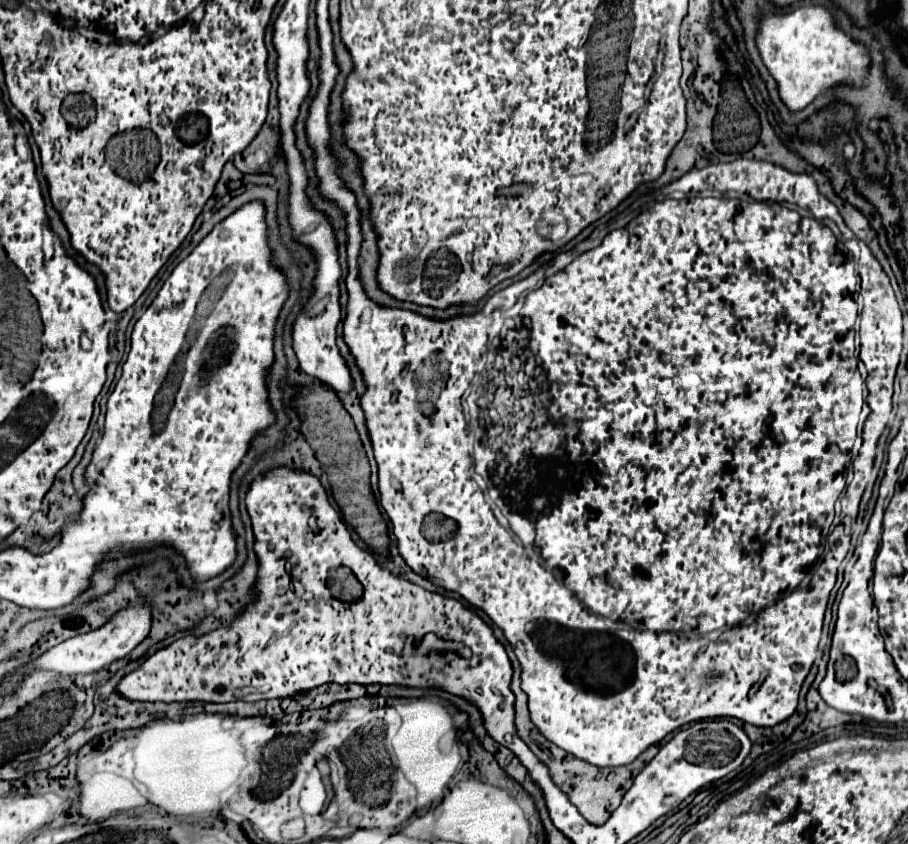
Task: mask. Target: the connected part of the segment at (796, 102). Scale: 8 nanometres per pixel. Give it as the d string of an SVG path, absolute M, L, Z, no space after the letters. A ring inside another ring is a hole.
M823 5L799 7L787 15L763 15L759 19L757 47L779 85L781 99L791 111L803 109L815 95L839 81L861 83L869 65L867 49L837 29L831 11ZM839 57L845 57L845 61L839 61Z

